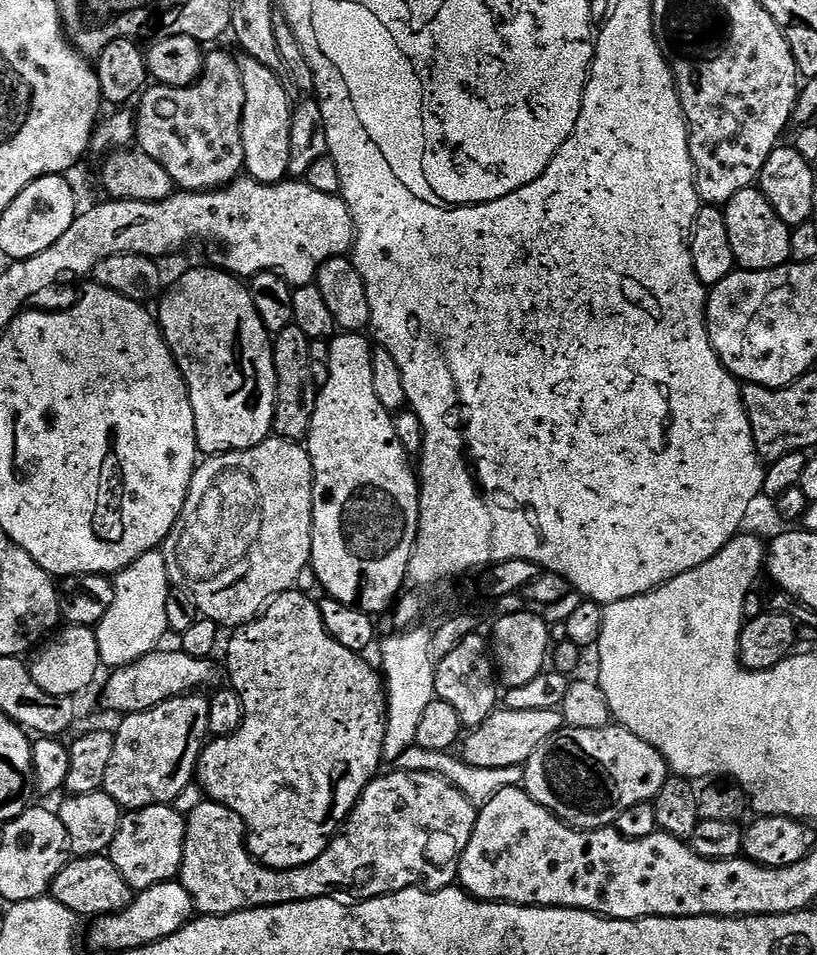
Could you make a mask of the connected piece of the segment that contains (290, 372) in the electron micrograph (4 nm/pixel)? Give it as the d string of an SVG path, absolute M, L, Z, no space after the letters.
M292 323L286 326L286 330L275 333L272 340L272 357L276 371L276 413L272 419L272 432L281 440L303 441L314 418L318 391L317 369L312 362L312 341Z

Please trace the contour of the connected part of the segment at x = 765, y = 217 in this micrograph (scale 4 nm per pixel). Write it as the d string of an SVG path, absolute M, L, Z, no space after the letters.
M759 187L738 190L734 198L723 205L731 245L734 246L737 265L741 269L770 270L792 260L792 229L778 216L778 210L761 194Z

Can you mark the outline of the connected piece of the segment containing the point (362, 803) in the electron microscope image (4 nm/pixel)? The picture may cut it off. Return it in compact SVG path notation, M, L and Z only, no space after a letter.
M392 770L389 776L384 775L377 775L375 780L369 782L366 790L361 794L359 802L356 803L355 810L348 815L347 820L344 821L343 828L337 832L336 837L326 846L326 850L322 850L322 854L318 854L318 858L314 858L314 862L310 862L306 866L298 866L297 868L267 868L265 864L261 864L260 861L254 859L251 852L248 851L248 832L238 813L221 804L213 804L211 802L199 804L197 808L187 813L186 816L186 842L182 850L182 866L180 867L180 875L178 877L178 883L190 894L193 909L200 916L229 916L235 912L245 912L248 908L273 908L279 904L289 904L290 902L302 902L303 900L313 900L323 896L344 894L340 892L353 892L356 895L353 897L356 898L371 898L373 896L389 896L392 892L401 892L407 888L439 890L441 888L453 887L460 875L460 859L470 842L470 834L474 834L476 813L478 811L477 805L473 804L470 798L466 798L466 794L462 794L462 790L455 788L449 780L443 780L440 776L433 774L433 772L402 772Z

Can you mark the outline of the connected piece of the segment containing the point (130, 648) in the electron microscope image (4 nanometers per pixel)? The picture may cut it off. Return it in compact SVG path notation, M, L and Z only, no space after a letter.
M160 550L142 554L142 558L115 573L114 602L94 628L100 662L105 669L121 668L138 662L138 658L157 651L163 645L160 643L163 642L164 635L169 635L170 632L166 604L173 587L166 558Z

